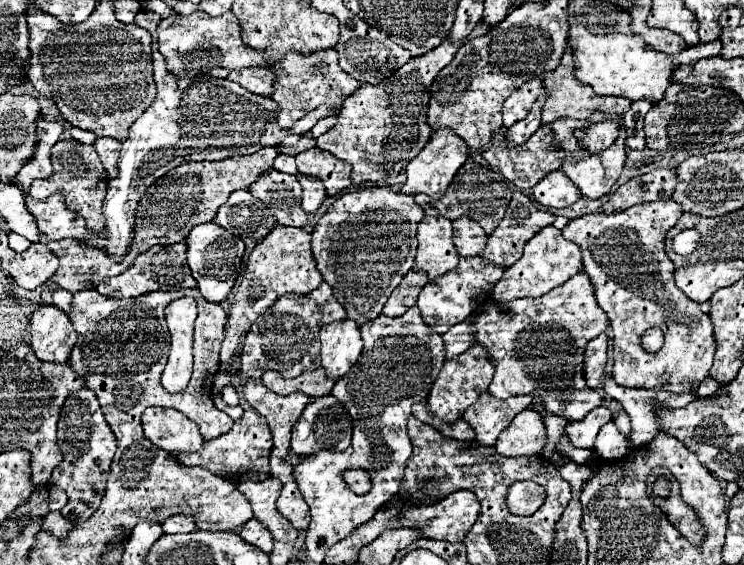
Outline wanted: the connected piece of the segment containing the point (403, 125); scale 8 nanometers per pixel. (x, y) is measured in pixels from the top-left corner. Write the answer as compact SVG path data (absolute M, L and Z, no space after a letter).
M480 20L466 40L458 40L458 44L446 40L446 44L442 42L436 46L434 52L430 50L422 56L412 56L398 72L394 72L394 76L382 80L382 84L362 84L344 100L336 126L316 138L318 148L352 164L354 186L402 186L406 180L406 164L418 156L432 136L432 128L426 124L426 104L430 100L432 80L446 64L450 64L464 42L486 34L488 30L490 28Z

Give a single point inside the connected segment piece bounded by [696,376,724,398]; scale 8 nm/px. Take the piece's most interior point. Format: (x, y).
(708, 386)

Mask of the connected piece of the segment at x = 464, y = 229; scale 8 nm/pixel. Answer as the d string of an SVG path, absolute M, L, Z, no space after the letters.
M460 216L452 224L454 224L454 246L460 256L478 256L484 252L488 234L482 232L482 226L478 226L476 220Z

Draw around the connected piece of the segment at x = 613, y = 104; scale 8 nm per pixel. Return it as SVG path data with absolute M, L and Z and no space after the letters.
M570 44L566 46L566 54L562 56L562 62L556 70L548 72L546 74L546 80L544 80L544 86L548 88L548 100L542 108L542 122L544 124L550 124L552 120L556 118L562 118L562 116L568 116L568 118L574 118L574 120L586 120L590 118L590 114L594 110L602 110L602 112L608 112L608 114L624 114L628 108L630 108L630 100L622 98L622 96L598 96L594 92L594 88L590 88L588 84L582 84L574 78L574 68L572 68L572 50L570 50Z

